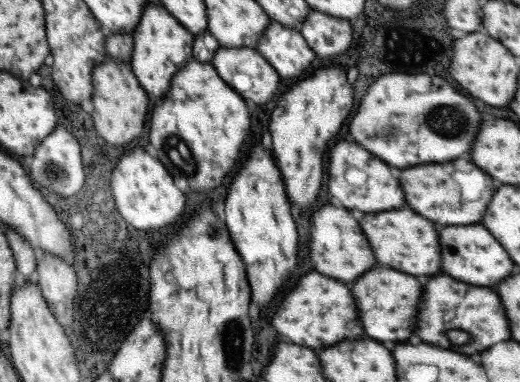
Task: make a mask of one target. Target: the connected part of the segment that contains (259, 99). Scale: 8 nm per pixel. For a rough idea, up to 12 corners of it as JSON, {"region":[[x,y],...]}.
{"region":[[219,46],[210,63],[242,98],[264,104],[278,73],[255,48]]}

